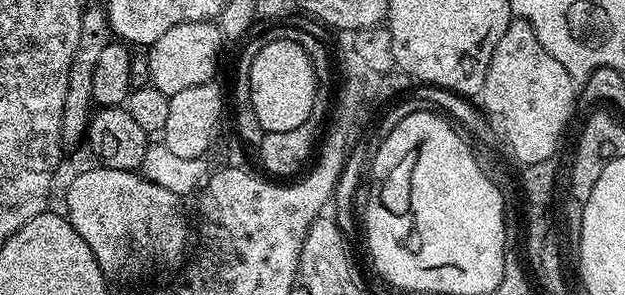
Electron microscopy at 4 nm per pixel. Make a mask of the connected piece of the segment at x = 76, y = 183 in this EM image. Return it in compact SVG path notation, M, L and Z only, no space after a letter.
M95 165L94 170L82 170L70 182L70 187L66 190L66 210L65 217L69 218L72 228L76 228L76 232L80 232L80 236L84 236L84 244L88 244L88 248L92 248L92 256L96 256L96 260L100 264L100 268L106 273L107 279L114 278L130 278L133 274L146 274L153 268L154 262L158 266L174 266L179 265L178 258L180 254L186 250L186 218L182 215L182 206L179 195L168 192L168 188L160 188L160 184L152 184L152 180L142 177L141 173L132 170L117 170L116 168L108 168L107 166Z

